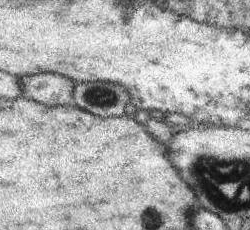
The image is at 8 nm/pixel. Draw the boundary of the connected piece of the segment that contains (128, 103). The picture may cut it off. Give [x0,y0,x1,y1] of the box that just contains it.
[73,82,134,119]

